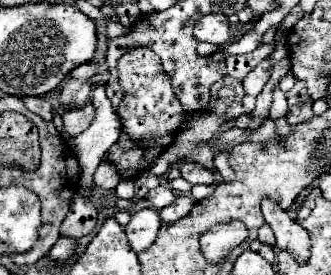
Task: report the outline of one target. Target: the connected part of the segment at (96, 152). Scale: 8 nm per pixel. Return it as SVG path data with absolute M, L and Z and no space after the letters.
M95 83L93 85L93 105L95 105L95 119L85 129L73 139L75 145L75 157L81 165L83 177L79 185L79 195L87 197L93 185L93 173L97 165L103 161L103 155L111 149L111 145L119 139L121 135L121 121L115 115L111 101L105 95L105 85Z

